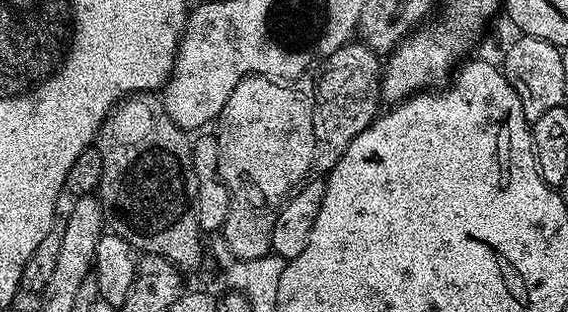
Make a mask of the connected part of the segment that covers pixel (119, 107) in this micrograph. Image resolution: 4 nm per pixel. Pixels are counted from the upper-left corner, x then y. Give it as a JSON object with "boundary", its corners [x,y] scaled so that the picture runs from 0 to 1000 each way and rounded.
{"boundary":[[[243,295],[215,314],[181,385],[181,397],[174,410],[167,446],[167,478],[171,478],[174,500],[181,513],[181,564],[178,567],[174,599],[174,644],[178,651],[178,673],[185,686],[187,728],[197,747],[208,750],[217,769],[224,769],[224,782],[231,782],[236,801],[248,814],[278,814],[287,821],[303,853],[312,856],[320,872],[331,872],[338,853],[350,849],[354,840],[354,766],[357,766],[357,747],[352,728],[347,724],[338,673],[345,628],[343,538],[338,535],[340,471],[335,433],[327,420],[317,417],[308,397],[308,385],[301,385],[301,372],[294,372],[289,324],[269,295]]]}

